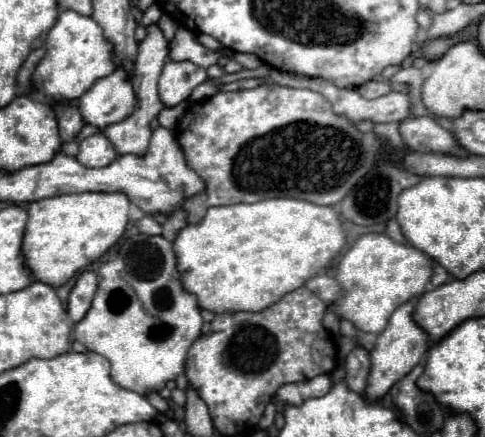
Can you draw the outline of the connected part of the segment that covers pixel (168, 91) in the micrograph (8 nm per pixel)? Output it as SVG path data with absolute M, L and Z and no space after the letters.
M166 61L162 75L160 75L160 83L158 83L158 91L160 91L160 99L166 107L174 107L178 103L182 103L184 99L188 99L188 95L192 93L192 89L200 83L204 83L208 79L206 69L190 63L190 61Z

